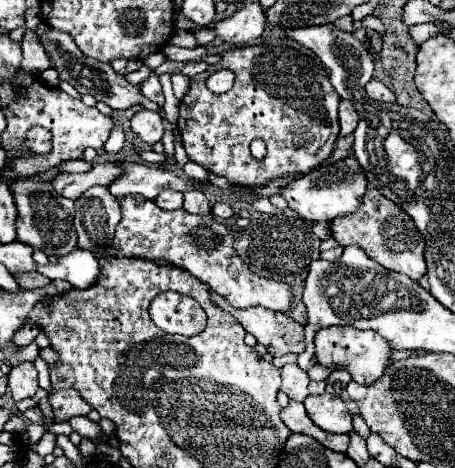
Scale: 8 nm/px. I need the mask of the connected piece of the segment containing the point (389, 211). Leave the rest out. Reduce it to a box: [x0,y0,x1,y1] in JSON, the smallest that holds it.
[329,184,425,280]

